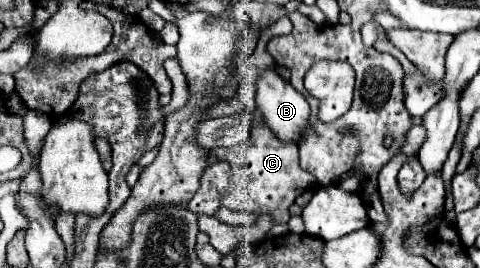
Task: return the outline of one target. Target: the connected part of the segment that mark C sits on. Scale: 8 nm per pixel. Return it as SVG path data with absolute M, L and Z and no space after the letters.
M255 110L255 130L251 130L251 136L245 144L237 144L227 150L211 150L213 156L217 156L223 162L229 162L231 168L237 170L231 190L227 190L221 198L221 204L233 212L249 212L255 218L269 214L275 224L287 223L290 219L289 204L301 194L301 190L309 190L317 184L317 178L305 172L299 166L299 152L297 144L291 142L279 142L271 130L267 130L267 124L263 122L263 114Z

